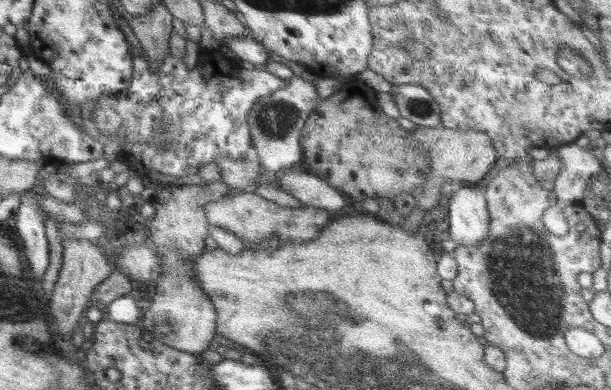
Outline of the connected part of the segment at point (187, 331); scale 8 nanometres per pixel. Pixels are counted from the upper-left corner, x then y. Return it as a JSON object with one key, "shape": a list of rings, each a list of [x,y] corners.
{"shape":[[[216,181],[205,185],[172,185],[149,193],[155,216],[146,234],[156,243],[156,254],[162,262],[162,273],[157,276],[151,296],[150,308],[144,312],[143,327],[158,341],[180,352],[202,354],[214,347],[217,311],[208,295],[194,281],[192,256],[204,252],[210,223],[204,206],[233,191],[232,187]]]}

